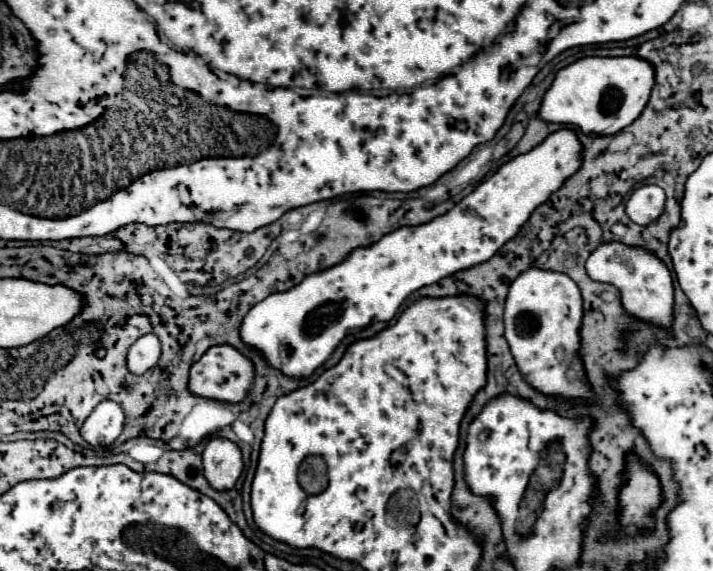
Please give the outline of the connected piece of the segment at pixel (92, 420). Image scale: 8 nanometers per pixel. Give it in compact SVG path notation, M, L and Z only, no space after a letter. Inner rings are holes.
M105 400L85 420L85 424L81 428L81 436L91 446L109 446L121 434L123 420L125 420L123 408L117 402Z

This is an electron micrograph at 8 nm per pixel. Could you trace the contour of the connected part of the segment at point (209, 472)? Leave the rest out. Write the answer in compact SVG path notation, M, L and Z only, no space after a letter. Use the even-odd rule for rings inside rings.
M213 438L203 452L205 478L215 490L231 490L243 470L241 450L227 438Z

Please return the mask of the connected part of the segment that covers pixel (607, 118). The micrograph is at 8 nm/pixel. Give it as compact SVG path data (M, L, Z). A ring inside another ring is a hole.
M637 56L581 58L557 72L553 84L543 94L543 102L537 116L543 122L571 124L583 134L611 136L639 118L641 110L649 102L653 78L653 66L649 66L649 62Z

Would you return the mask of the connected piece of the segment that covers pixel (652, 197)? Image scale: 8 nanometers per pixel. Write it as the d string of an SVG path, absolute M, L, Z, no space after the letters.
M640 186L627 200L627 216L635 224L651 224L661 216L665 202L666 194L659 186Z

